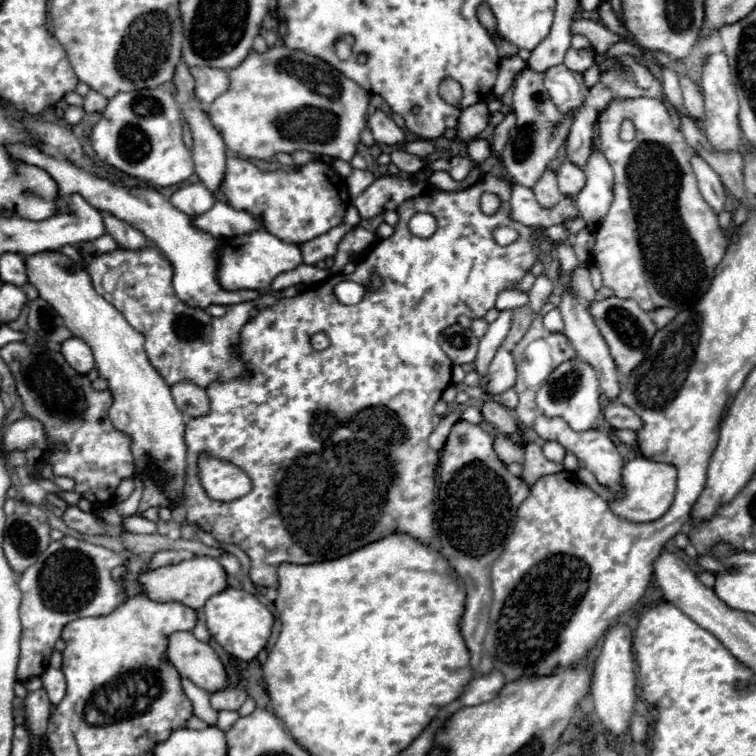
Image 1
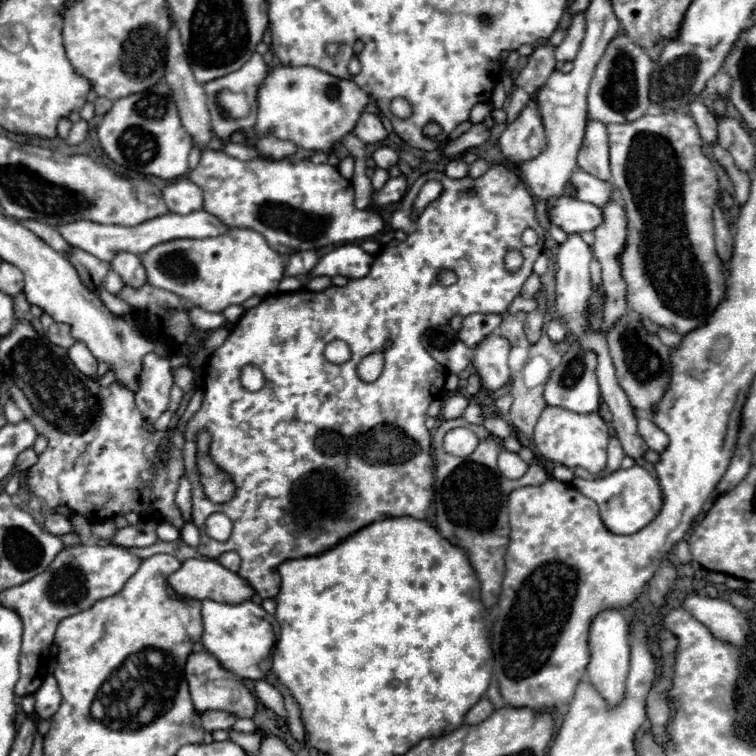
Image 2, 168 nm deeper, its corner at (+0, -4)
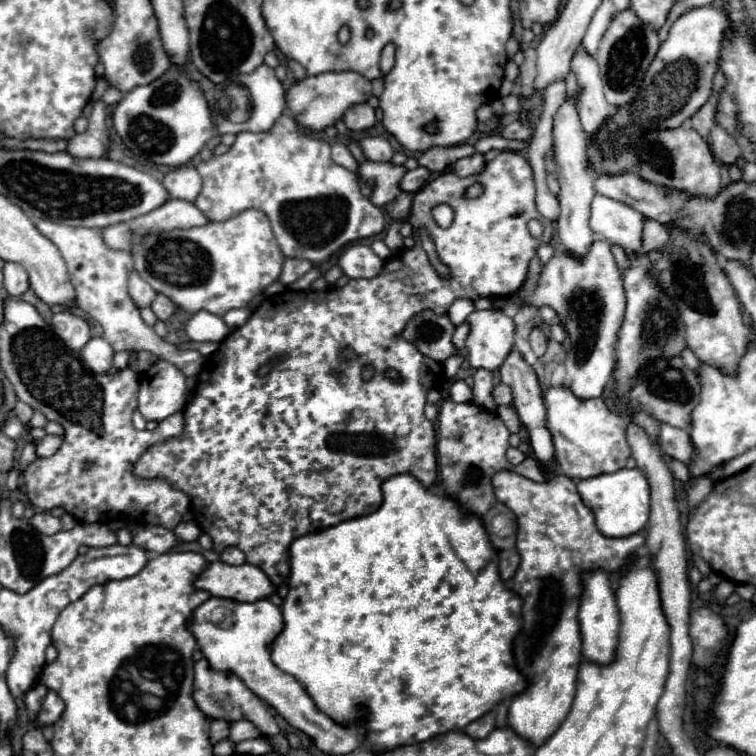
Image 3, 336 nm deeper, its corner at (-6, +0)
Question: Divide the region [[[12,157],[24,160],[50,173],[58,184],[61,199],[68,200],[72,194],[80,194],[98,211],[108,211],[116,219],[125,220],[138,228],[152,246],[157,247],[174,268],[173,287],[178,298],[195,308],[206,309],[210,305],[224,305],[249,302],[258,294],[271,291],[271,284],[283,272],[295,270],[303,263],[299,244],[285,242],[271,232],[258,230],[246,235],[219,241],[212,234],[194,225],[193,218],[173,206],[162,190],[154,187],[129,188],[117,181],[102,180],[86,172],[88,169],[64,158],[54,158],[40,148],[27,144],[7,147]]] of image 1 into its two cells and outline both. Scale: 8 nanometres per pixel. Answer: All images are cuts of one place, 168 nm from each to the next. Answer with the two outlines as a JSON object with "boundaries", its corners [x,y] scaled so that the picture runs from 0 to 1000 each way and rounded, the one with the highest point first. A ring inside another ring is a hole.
{"boundaries":[[[[19,190],[9,194],[16,208],[32,212],[66,229],[70,238],[77,243],[81,263],[90,265],[95,257],[106,257],[111,265],[130,279],[143,279],[153,286],[153,290],[165,291],[183,302],[201,325],[208,327],[216,339],[228,348],[230,354],[229,380],[235,394],[258,407],[272,409],[278,403],[296,403],[319,399],[329,399],[340,394],[339,384],[317,382],[311,385],[296,384],[287,366],[287,354],[291,351],[292,319],[283,315],[280,310],[265,304],[257,298],[255,288],[238,280],[229,272],[222,259],[214,251],[204,247],[171,249],[155,239],[135,238],[114,228],[116,224],[104,221],[103,217],[85,209],[71,209],[54,200],[53,196],[37,193],[36,190]]],[[[349,303],[292,319],[287,366],[296,384],[329,382],[345,389],[358,385],[360,372],[368,364],[390,357],[399,348],[401,340],[396,323],[370,317]]]]}

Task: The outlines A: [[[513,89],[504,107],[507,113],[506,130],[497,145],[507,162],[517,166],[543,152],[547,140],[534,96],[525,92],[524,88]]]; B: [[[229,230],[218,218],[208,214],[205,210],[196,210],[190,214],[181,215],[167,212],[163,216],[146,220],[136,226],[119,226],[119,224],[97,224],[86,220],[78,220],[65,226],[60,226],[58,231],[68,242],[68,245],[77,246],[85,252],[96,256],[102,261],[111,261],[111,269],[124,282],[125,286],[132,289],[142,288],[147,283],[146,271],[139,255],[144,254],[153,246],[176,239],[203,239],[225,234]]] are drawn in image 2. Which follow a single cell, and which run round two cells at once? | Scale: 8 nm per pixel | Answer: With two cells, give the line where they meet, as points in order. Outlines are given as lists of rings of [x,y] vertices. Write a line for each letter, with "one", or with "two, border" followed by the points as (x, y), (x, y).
A: two, border (533, 97), (515, 118), (507, 123)
B: two, border (138, 255), (134, 252), (120, 251), (112, 260)

